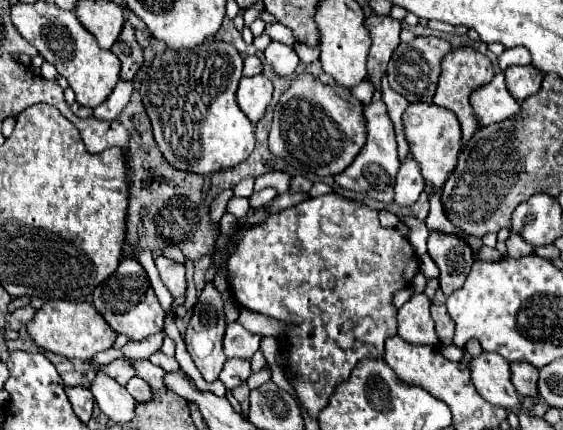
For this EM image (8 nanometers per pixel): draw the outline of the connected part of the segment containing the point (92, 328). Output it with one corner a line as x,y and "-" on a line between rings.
52,299
44,303
42,309
36,311
36,317
26,325
26,331
40,349
64,355
68,359
76,357
88,361
96,353
110,349
116,339
116,333
108,327
100,313
92,305
88,305
88,302
81,303
72,299
70,301
74,302
68,303
68,299

